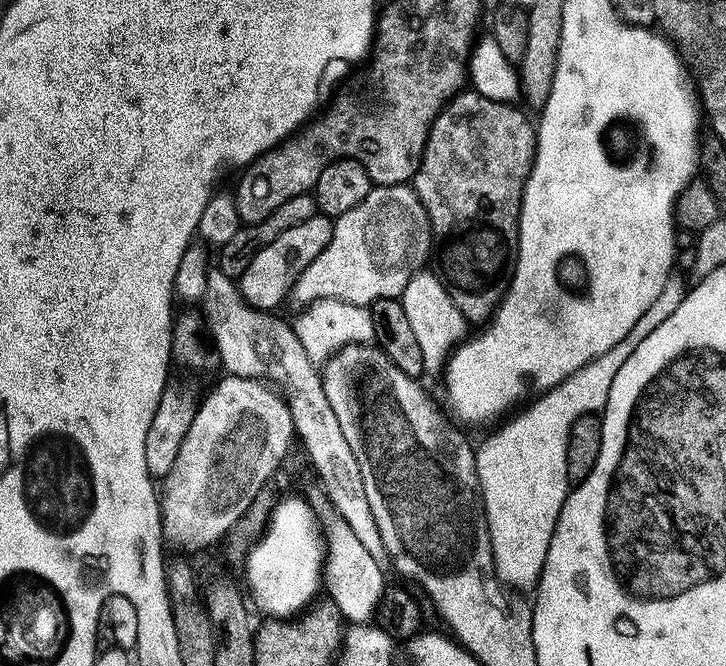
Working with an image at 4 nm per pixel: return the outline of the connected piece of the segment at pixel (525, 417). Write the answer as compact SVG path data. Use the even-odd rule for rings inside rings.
M678 274L670 275L666 286L662 286L662 294L650 302L646 314L634 322L634 330L629 330L622 342L610 346L606 354L567 376L558 387L541 391L537 395L540 397L525 412L517 411L509 424L501 423L501 428L483 441L483 452L477 454L474 461L474 475L481 479L487 492L486 515L492 519L490 546L496 577L509 588L528 594L539 585L550 538L570 491L567 452L575 420L603 413L610 386L614 386L614 374L622 370L622 362L638 350L638 342L642 342L646 334L658 330L658 326L678 310L685 291L686 283Z

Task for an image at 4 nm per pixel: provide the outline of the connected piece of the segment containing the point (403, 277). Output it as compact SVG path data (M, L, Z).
M382 184L374 186L358 206L346 210L346 214L335 217L332 225L332 237L310 266L306 266L302 275L293 285L290 296L300 306L307 306L316 300L341 300L351 304L370 306L375 300L403 297L406 282L412 273L421 267L424 259L429 259L432 248L432 230L428 211L416 197L408 184Z

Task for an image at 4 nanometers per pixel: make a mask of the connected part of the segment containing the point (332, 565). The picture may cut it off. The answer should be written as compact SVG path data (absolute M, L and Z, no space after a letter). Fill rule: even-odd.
M336 514L331 515L328 524L324 526L325 537L325 564L322 573L322 584L327 597L338 606L339 612L344 616L345 621L352 624L369 623L377 615L380 600L384 596L384 589L387 588L388 582L384 580L384 572L380 565L379 559L372 556L370 549L357 539L350 526Z

